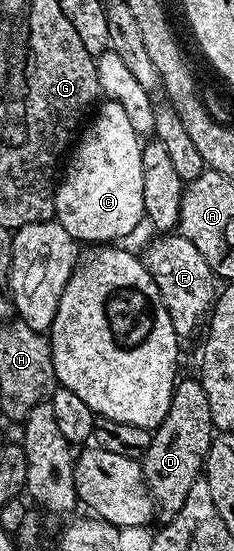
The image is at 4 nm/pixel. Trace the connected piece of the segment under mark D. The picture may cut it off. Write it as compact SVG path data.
M181 378L172 390L166 417L152 431L150 449L146 449L142 460L144 480L161 520L171 520L182 509L186 493L190 493L190 485L201 478L204 458L208 456L213 438L214 428L210 417L210 401L206 401L206 389L202 389L199 378Z

